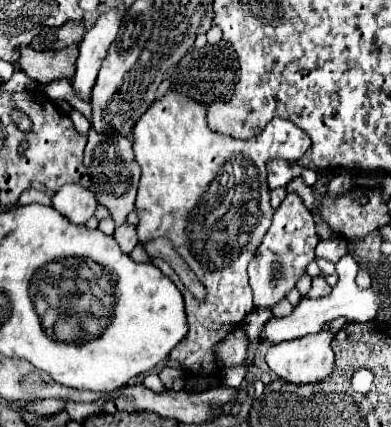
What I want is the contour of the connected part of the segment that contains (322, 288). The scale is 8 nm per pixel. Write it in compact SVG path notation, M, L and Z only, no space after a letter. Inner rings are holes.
M314 278L312 288L310 288L310 292L306 296L308 298L320 298L320 296L326 296L328 292L330 292L330 286L322 278Z

